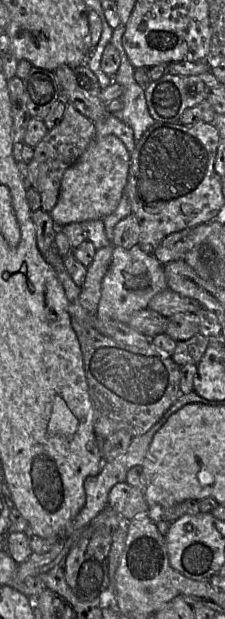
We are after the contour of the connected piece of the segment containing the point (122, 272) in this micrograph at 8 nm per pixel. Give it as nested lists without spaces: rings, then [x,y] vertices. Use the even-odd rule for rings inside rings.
[[[139,245],[131,249],[114,246],[111,264],[102,280],[101,298],[96,317],[98,321],[114,320],[127,324],[133,313],[147,308],[150,300],[166,288],[167,283],[163,265],[153,255],[146,253]]]

